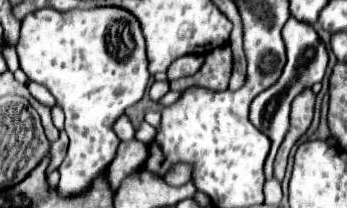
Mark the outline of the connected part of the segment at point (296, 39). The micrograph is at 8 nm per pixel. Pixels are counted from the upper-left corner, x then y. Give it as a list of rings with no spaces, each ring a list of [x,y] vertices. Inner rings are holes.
[[[290,17],[282,29],[282,39],[286,43],[286,53],[288,53],[288,63],[280,75],[280,79],[268,87],[266,91],[262,91],[250,105],[250,121],[254,127],[258,127],[264,135],[268,135],[268,139],[272,141],[272,149],[268,153],[266,159],[266,179],[272,179],[272,165],[274,165],[274,157],[278,153],[278,147],[282,145],[288,129],[290,129],[290,105],[296,99],[296,95],[300,95],[304,89],[310,89],[314,83],[320,83],[324,79],[326,73],[326,65],[328,65],[328,51],[326,45],[320,41],[318,33],[314,31],[314,27],[310,27],[308,23],[298,23],[294,17]]]

